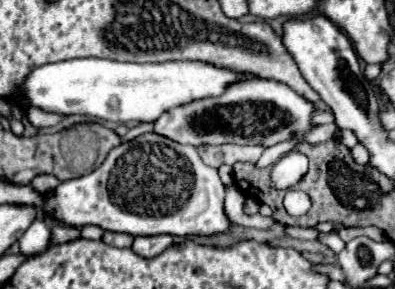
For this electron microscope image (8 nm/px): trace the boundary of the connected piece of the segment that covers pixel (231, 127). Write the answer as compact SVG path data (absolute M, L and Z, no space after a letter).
M248 78L240 86L232 86L220 98L204 98L200 102L190 102L176 110L164 112L154 122L154 132L166 136L180 144L204 146L204 144L264 144L272 146L276 142L288 140L292 134L300 136L310 128L310 112L314 104L296 94L282 82L272 82L264 78Z

